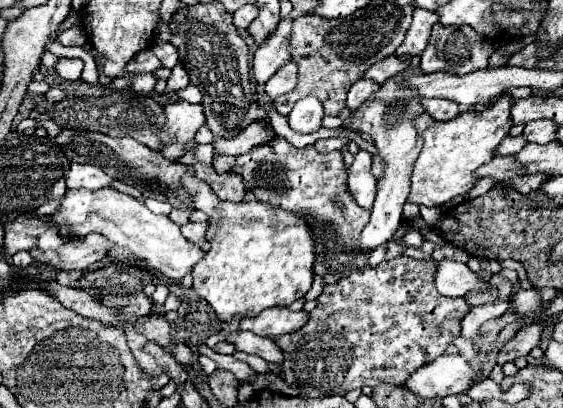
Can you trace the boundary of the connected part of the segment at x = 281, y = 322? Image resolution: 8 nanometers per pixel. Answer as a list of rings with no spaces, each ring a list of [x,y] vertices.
[[[266,308],[254,318],[242,318],[238,330],[250,330],[258,336],[266,336],[274,340],[282,334],[296,332],[298,328],[302,328],[302,324],[306,324],[306,320],[308,320],[308,312],[304,310],[292,312],[288,308]]]

